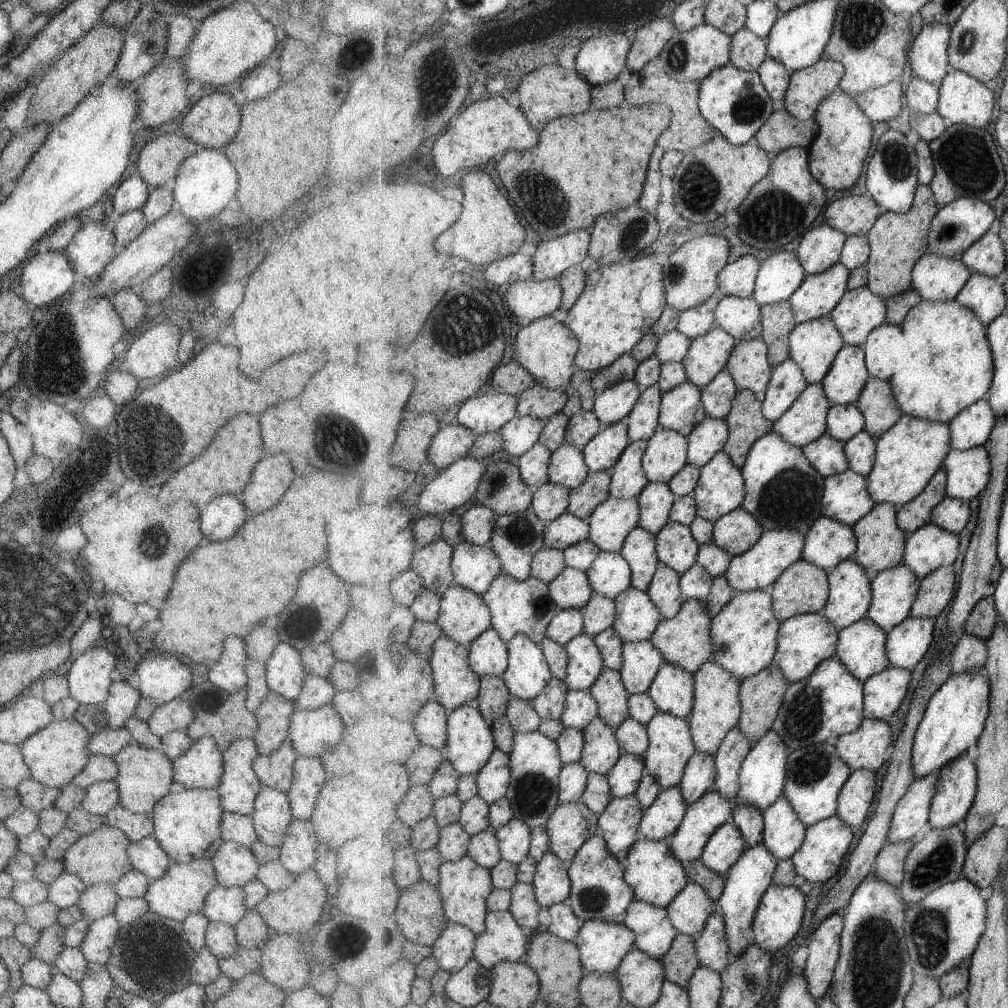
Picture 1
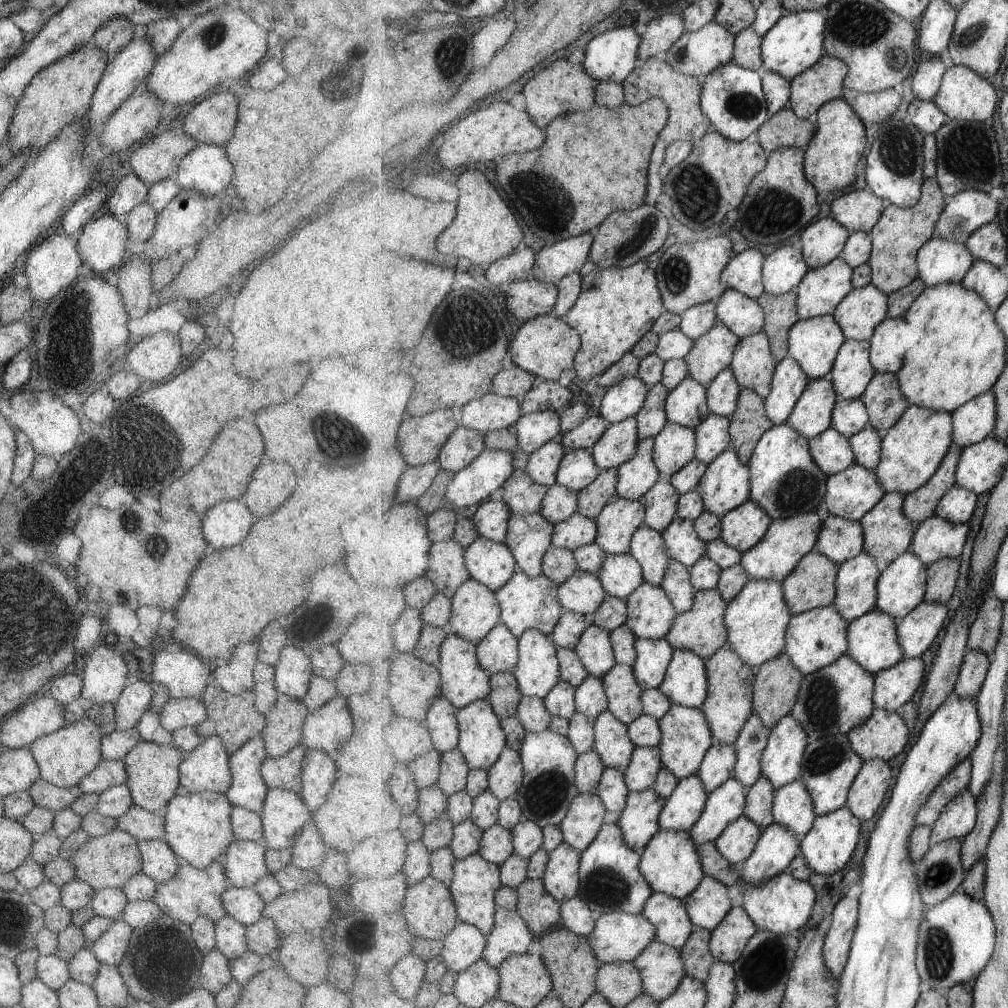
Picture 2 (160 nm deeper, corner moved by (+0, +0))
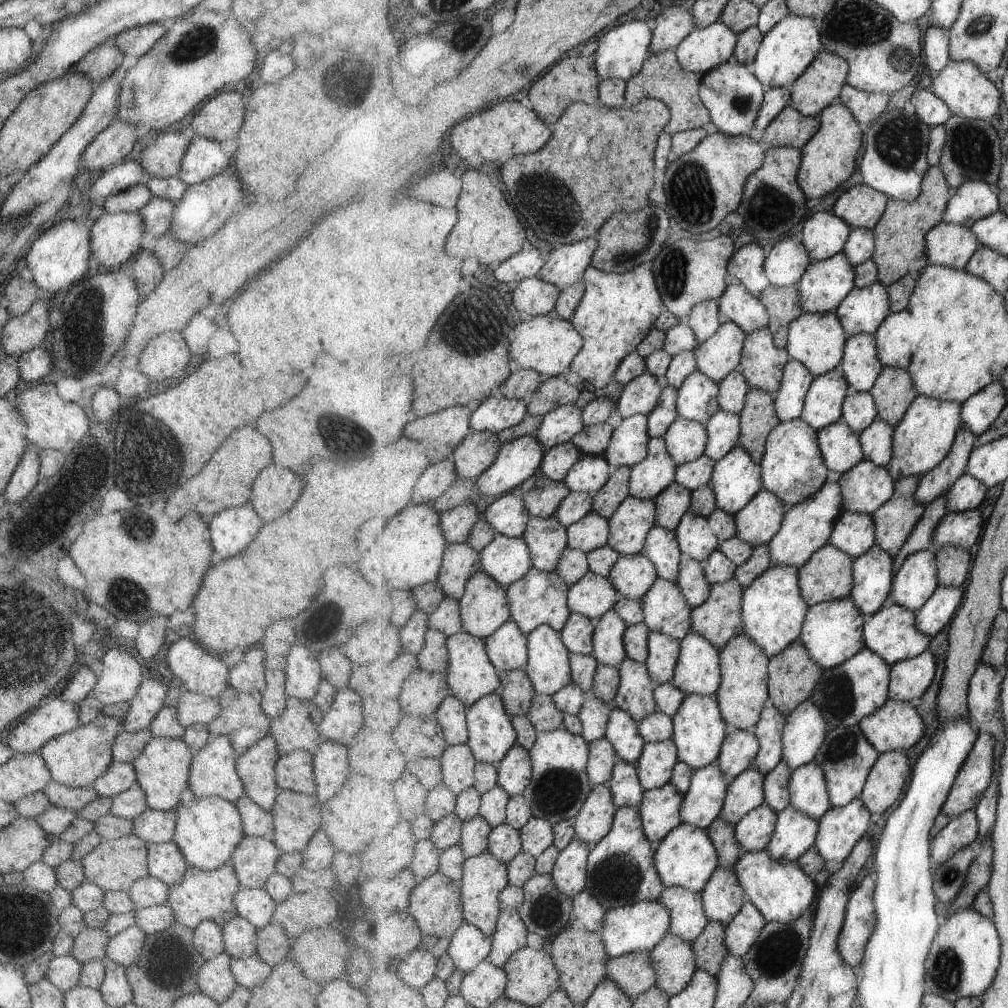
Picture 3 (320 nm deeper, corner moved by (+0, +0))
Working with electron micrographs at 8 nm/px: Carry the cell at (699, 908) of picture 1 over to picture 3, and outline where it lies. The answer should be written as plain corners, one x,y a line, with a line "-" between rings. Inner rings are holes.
718,867
702,892
704,911
710,921
728,925
747,901
747,894
734,869

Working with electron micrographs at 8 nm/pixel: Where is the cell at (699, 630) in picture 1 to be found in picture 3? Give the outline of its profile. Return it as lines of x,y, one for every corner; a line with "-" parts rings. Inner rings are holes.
735,576
724,583
713,583
709,600
693,609
693,631
704,634
720,649
725,648
732,638
743,634
745,588

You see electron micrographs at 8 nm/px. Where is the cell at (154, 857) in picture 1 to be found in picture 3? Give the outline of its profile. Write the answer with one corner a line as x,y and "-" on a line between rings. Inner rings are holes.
173,841
163,844
146,843
148,876
164,882
168,887
181,882
188,867

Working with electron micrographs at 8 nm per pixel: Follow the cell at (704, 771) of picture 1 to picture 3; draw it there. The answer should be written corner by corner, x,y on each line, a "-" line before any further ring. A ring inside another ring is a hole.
729,726
718,763
730,783
755,764
759,751
760,742
753,731

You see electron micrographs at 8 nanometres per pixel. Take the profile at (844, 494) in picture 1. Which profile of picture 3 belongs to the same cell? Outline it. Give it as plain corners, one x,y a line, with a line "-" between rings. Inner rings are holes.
864,460
839,478
844,511
873,514
893,498
896,478
889,467

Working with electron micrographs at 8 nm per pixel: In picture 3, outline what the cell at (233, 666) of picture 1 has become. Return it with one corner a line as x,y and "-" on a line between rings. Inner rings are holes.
260,646
244,650
243,660
228,670
228,686
241,692
263,690
265,688
263,659
264,653

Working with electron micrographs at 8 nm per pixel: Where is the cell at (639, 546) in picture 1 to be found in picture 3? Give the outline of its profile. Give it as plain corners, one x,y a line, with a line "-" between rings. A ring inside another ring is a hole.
655,525
648,534
644,554
655,563
662,579
678,582
683,552
675,531

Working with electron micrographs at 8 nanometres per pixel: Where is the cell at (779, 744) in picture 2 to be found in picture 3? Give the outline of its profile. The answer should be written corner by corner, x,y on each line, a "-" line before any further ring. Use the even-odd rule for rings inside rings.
809,697
788,716
784,728
784,759
794,770
815,761
830,730
822,708

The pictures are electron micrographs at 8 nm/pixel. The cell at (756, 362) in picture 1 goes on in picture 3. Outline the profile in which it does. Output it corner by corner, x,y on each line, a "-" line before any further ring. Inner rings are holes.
769,327
748,334
744,345
741,370
751,388
776,395
782,385
784,368
790,361
789,351
776,345

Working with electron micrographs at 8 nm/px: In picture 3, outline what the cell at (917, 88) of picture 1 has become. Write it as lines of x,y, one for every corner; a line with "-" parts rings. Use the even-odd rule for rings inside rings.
930,25
925,35
926,68
932,76
938,75
952,60
951,31
941,25

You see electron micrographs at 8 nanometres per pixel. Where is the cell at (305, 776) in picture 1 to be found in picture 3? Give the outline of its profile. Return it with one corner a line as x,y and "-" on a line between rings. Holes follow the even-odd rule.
331,741
321,742
312,754
312,775
316,784
313,796
319,803
330,799
349,773
346,747

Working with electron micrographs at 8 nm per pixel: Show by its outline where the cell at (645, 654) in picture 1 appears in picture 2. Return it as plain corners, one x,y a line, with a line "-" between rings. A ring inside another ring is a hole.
638,638
636,649
638,659
633,668
637,680
644,690
660,688
676,652
674,646
667,639

